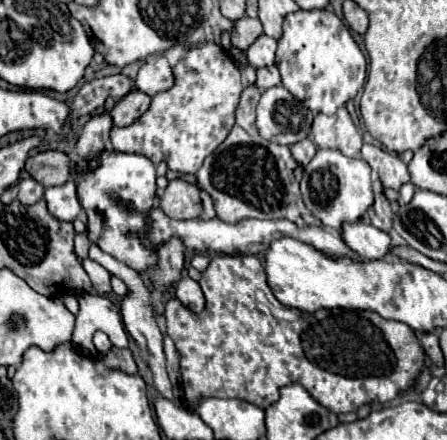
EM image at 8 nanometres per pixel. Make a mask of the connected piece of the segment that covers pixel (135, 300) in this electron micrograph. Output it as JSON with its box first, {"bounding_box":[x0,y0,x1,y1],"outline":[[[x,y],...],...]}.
{"bounding_box":[89,243,172,399],"outline":[[[91,243],[89,248],[89,258],[101,264],[112,275],[122,279],[128,287],[128,295],[124,297],[122,303],[122,315],[124,315],[124,325],[128,329],[128,333],[134,337],[134,341],[140,345],[140,349],[144,351],[144,359],[148,363],[148,367],[152,369],[154,375],[154,389],[158,391],[160,397],[164,399],[172,399],[172,383],[168,379],[166,373],[166,359],[164,359],[164,351],[162,351],[162,331],[156,325],[156,315],[154,315],[154,301],[152,301],[152,293],[148,283],[142,279],[142,275],[135,270],[129,268],[125,264],[118,262],[109,254],[104,253],[96,244]]]}

